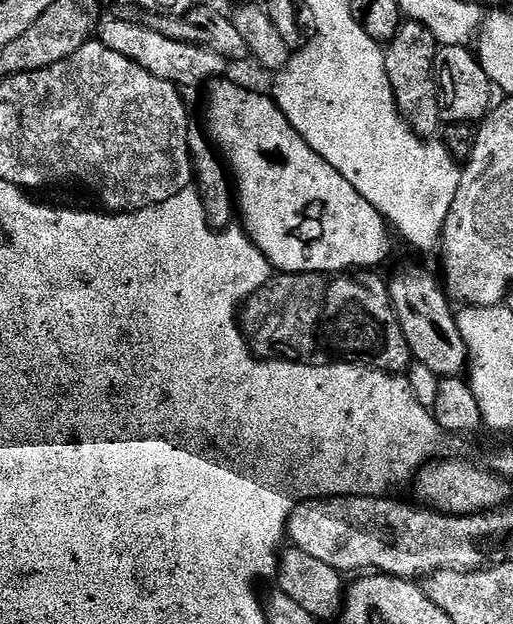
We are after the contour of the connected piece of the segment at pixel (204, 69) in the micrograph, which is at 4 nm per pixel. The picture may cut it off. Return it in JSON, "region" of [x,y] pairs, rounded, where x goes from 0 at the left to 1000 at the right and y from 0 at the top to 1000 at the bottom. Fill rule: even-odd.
{"region":[[[224,29],[218,35],[203,34],[189,48],[191,66],[220,83],[236,83],[259,103],[283,109],[298,122],[331,131],[343,141],[357,138],[396,138],[433,127],[446,106],[444,95],[433,87],[404,79],[402,74],[368,71],[353,64],[329,64],[329,58],[314,58],[314,51],[296,48],[292,40],[271,35],[246,35],[240,29]]]}

